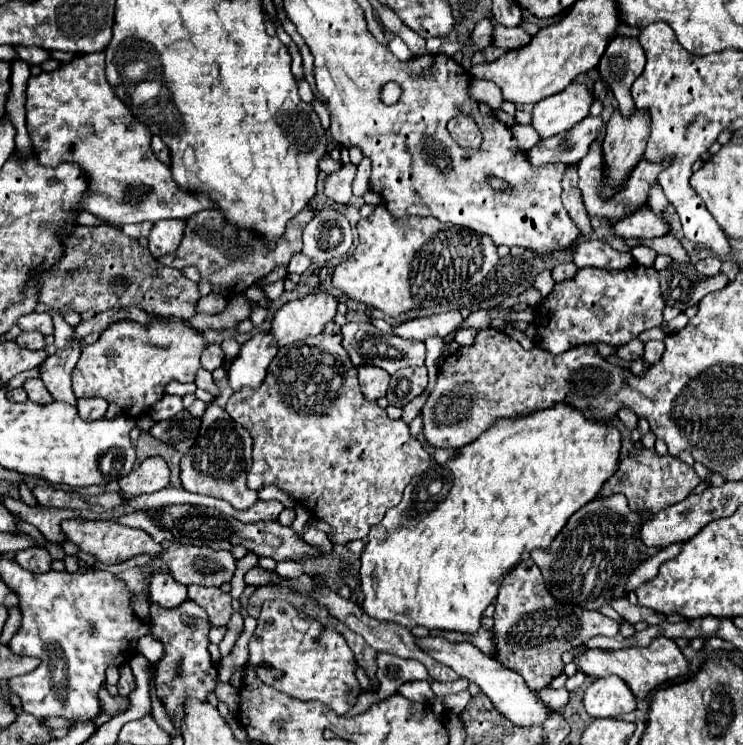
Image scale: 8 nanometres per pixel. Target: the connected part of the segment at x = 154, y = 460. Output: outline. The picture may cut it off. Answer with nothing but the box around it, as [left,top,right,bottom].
[118,457,170,497]

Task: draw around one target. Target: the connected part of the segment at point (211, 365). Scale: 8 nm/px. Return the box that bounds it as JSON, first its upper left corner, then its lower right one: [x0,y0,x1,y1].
[202,345,224,371]

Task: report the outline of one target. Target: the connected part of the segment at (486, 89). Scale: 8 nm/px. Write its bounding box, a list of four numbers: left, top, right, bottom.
[469,79,502,109]

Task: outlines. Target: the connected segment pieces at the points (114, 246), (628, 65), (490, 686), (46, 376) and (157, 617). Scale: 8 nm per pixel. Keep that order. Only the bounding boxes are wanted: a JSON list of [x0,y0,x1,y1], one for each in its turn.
[[40,225,200,319],[598,37,646,117],[416,635,548,725],[40,345,82,405],[150,599,218,715]]

